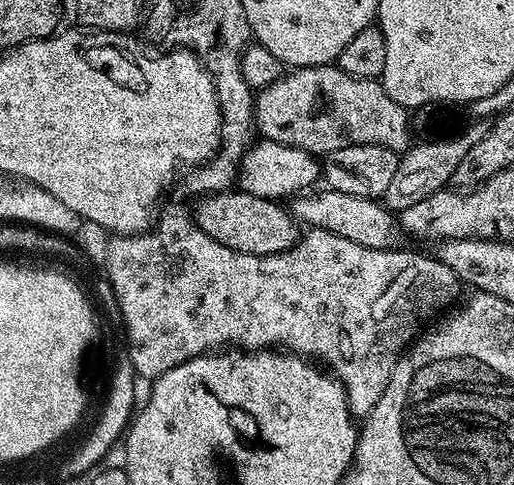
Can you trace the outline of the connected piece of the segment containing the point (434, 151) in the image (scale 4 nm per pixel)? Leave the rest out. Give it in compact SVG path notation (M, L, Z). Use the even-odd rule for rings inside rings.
M483 119L476 120L471 124L475 125L469 126L464 133L457 134L452 141L431 139L435 141L429 142L428 145L416 144L400 156L397 172L389 182L389 191L385 198L388 209L402 211L413 207L413 203L418 203L421 199L433 195L454 178L461 159L465 159L466 153L469 152L469 147L473 147L473 143L481 143L481 139L487 134L489 128L488 122Z

